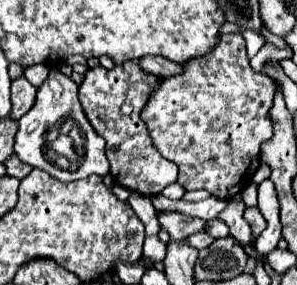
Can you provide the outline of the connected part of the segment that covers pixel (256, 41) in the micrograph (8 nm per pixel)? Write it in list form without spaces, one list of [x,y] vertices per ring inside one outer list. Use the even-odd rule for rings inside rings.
[[[244,30],[242,36],[244,36],[244,40],[246,40],[248,56],[252,58],[252,56],[260,50],[260,46],[264,46],[264,38],[262,38],[258,32],[254,32],[254,30]]]

